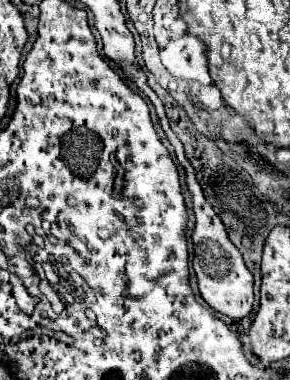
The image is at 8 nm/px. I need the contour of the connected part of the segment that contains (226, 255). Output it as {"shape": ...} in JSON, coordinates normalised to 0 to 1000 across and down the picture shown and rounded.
{"shape":[[[466,161],[466,171],[445,171],[424,192],[445,197],[445,203],[459,208],[459,218],[466,218],[466,224],[521,261],[521,271],[534,276],[548,324],[555,324],[555,334],[562,334],[576,366],[583,366],[590,382],[603,387],[603,403],[610,403],[617,429],[638,439],[645,487],[652,487],[652,503],[659,503],[659,513],[666,513],[666,561],[672,561],[666,639],[672,639],[672,676],[679,676],[679,682],[700,682],[700,676],[707,676],[707,687],[672,687],[672,692],[666,692],[666,708],[672,708],[672,718],[679,718],[686,771],[693,771],[693,782],[707,787],[707,797],[714,797],[734,818],[762,824],[762,829],[783,829],[783,834],[797,834],[797,839],[831,845],[831,839],[845,839],[845,834],[872,818],[872,724],[866,724],[866,713],[852,708],[852,697],[845,697],[838,671],[824,666],[824,655],[810,655],[810,645],[790,634],[769,582],[762,582],[755,566],[734,555],[734,545],[714,534],[714,524],[707,524],[707,513],[700,513],[700,497],[693,497],[693,487],[686,487],[686,476],[679,476],[679,466],[672,466],[672,445],[659,439],[652,418],[638,413],[638,397],[631,397],[631,382],[624,382],[617,361],[610,361],[610,355],[590,345],[590,334],[583,334],[583,313],[576,313],[576,303],[569,303],[569,282],[562,282],[555,261],[548,261],[548,255],[528,245],[528,234],[507,224],[500,192],[493,192],[486,176],[472,171],[472,161]]]}

